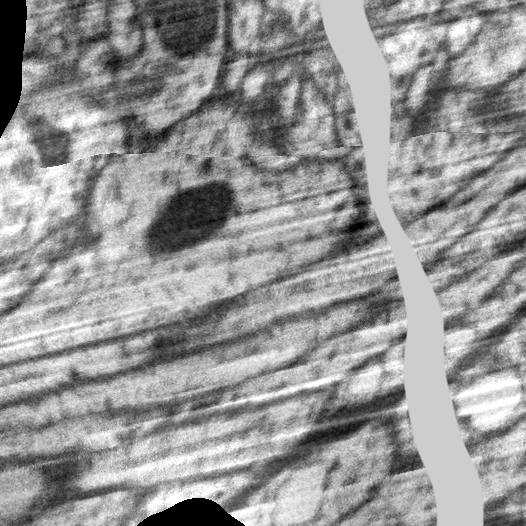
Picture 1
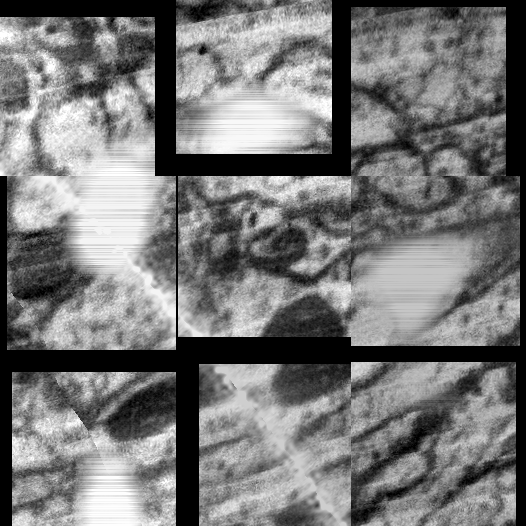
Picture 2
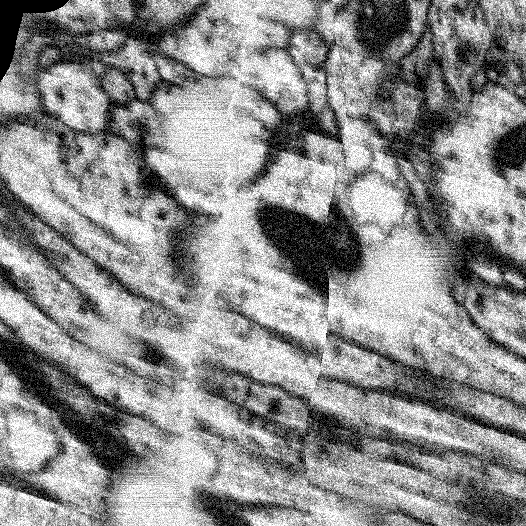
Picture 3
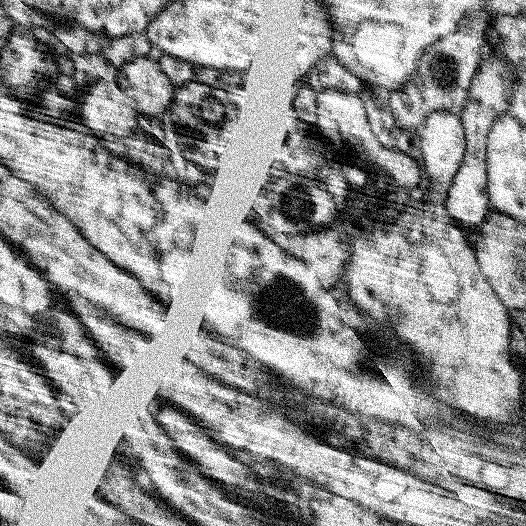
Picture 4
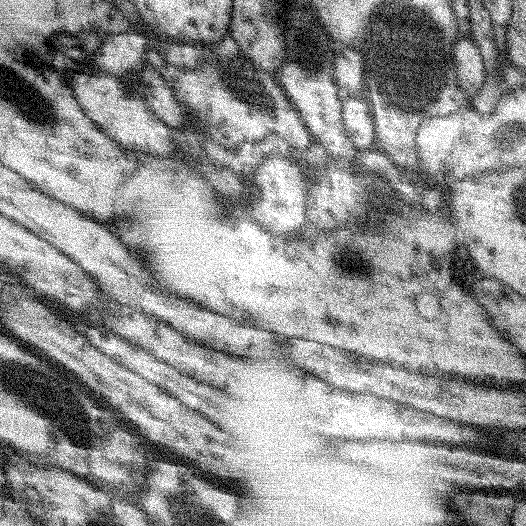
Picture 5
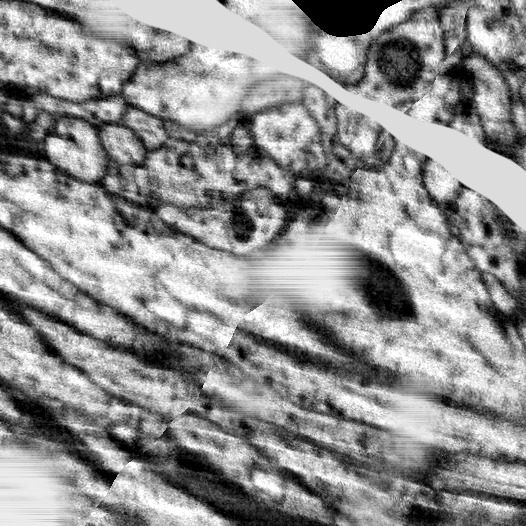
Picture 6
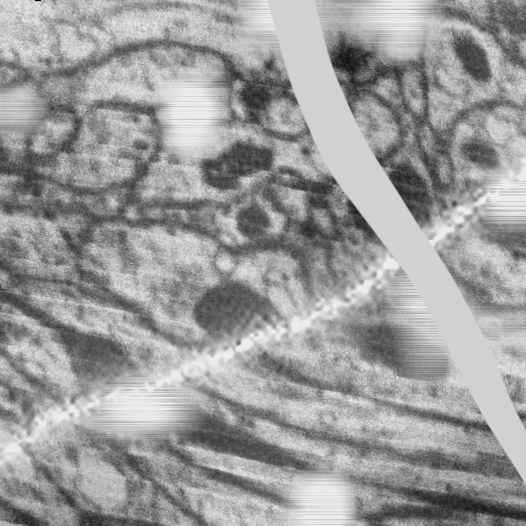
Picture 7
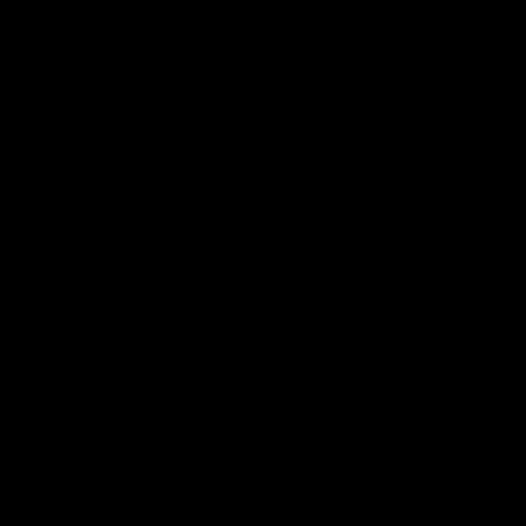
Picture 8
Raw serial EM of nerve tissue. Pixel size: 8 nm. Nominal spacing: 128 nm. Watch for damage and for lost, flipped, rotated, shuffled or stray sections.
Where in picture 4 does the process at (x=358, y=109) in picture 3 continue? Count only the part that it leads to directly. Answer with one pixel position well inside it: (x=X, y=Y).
(x=445, y=77)

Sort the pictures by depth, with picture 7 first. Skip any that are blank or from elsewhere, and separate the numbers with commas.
7, 2, 4, 6, 3, 1, 5

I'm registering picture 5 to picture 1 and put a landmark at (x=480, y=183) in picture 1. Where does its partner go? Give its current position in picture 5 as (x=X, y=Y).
(x=103, y=248)

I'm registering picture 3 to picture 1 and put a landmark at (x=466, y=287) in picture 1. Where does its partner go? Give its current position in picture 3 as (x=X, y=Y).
(x=55, y=327)

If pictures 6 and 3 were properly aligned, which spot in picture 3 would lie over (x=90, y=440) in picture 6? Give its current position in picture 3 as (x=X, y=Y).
(x=47, y=382)

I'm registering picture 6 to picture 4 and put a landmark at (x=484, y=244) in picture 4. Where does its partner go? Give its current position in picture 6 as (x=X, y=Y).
(x=461, y=220)

